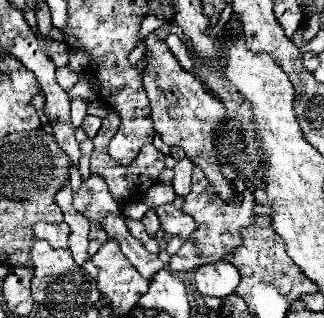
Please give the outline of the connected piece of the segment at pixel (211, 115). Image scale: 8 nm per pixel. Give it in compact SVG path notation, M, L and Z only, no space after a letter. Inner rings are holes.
M150 34L146 38L146 60L148 66L144 72L144 88L150 98L150 114L156 134L162 138L164 144L182 148L186 156L194 162L194 166L198 166L206 174L216 194L224 202L232 202L236 198L236 192L232 182L222 176L218 154L214 148L216 130L226 120L224 104L210 92L206 92L204 86L192 74L182 70L166 42L156 40L156 34Z

